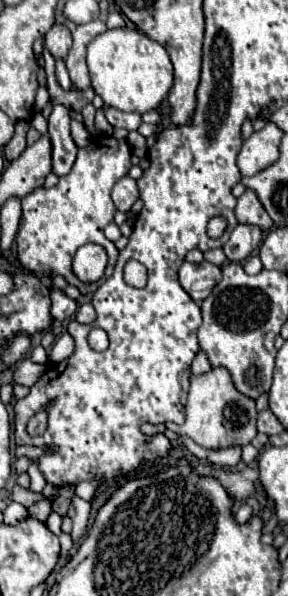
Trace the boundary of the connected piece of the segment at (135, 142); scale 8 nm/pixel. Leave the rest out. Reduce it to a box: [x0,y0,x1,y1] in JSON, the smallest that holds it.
[128,132,146,158]

